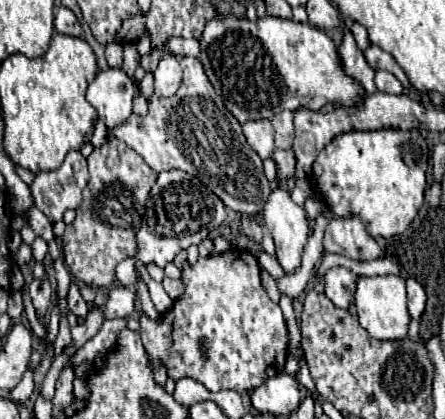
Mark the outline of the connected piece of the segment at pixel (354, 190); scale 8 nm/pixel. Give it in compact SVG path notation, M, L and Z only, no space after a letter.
M350 131L326 145L312 173L318 191L334 215L358 215L372 237L394 237L408 229L424 203L428 147L414 131Z

